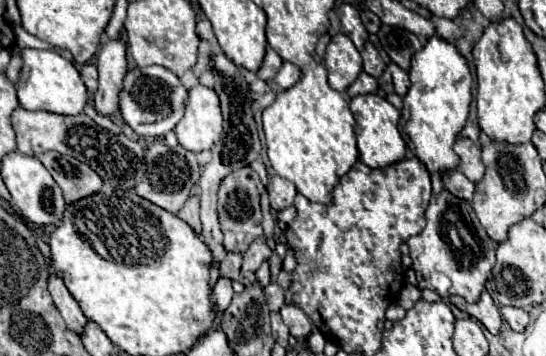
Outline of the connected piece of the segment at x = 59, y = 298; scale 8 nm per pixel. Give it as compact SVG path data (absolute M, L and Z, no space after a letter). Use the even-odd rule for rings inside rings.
M50 268L50 284L48 284L48 290L66 322L66 326L74 332L74 334L82 334L84 332L84 326L86 326L86 318L80 310L80 306L76 304L76 300L70 296L68 288L64 286L64 282L54 274L54 270Z

